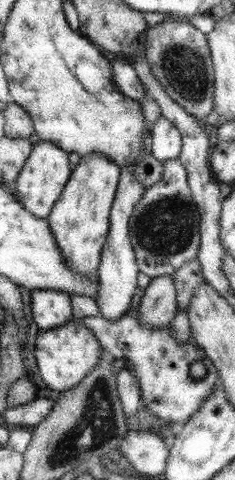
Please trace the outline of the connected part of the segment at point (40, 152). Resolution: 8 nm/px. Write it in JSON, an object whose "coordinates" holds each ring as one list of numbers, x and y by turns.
{"coordinates":[[40,140,35,144,31,158,24,166,20,177,16,182,16,197,23,203,26,210,32,214,47,218,51,215,54,205,62,196,63,190,72,178,72,166,70,166,69,152,62,150,55,143]]}

